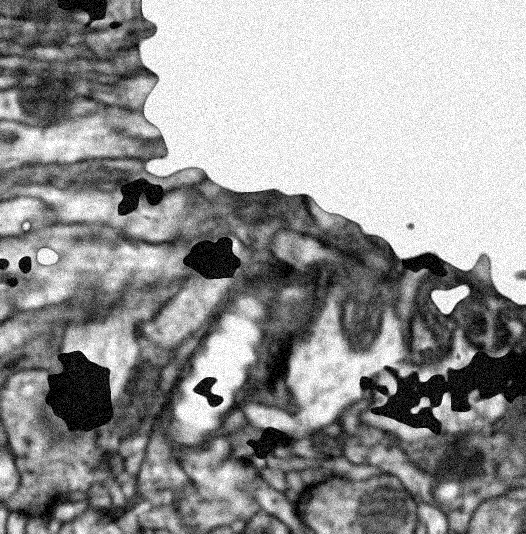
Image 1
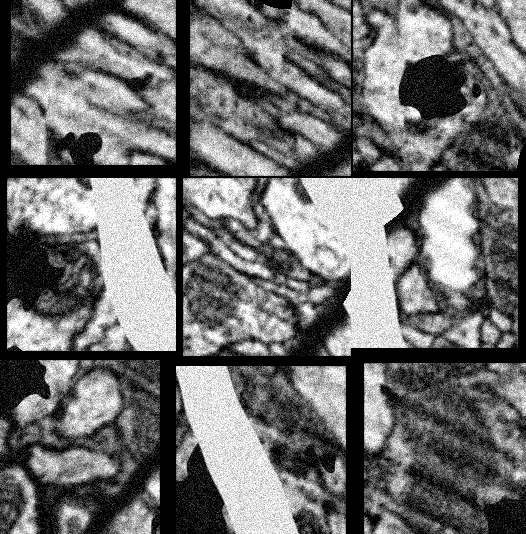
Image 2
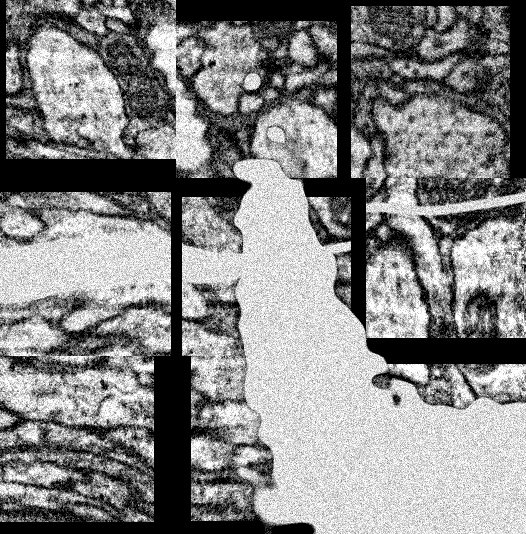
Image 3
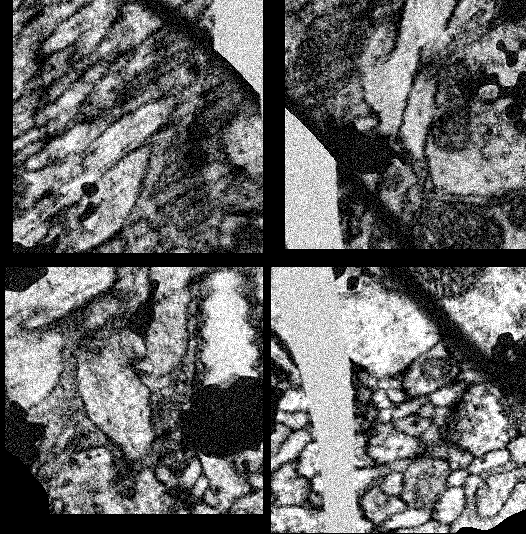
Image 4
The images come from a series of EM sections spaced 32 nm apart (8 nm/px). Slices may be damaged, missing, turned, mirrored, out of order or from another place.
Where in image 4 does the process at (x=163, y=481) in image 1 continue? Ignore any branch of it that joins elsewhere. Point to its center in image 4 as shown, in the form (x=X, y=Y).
(x=225, y=486)

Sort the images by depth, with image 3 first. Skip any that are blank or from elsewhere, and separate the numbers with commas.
3, 2, 1, 4

